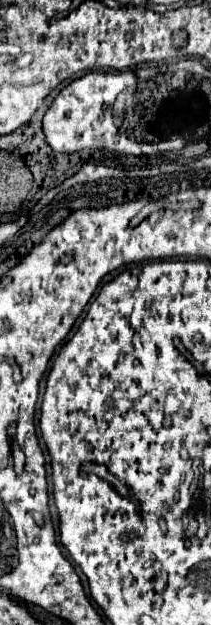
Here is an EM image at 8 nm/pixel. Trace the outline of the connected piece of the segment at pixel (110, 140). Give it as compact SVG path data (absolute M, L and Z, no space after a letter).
M91 71L75 81L71 81L61 93L55 97L53 105L47 109L43 117L43 133L45 141L55 153L75 153L81 149L109 149L117 153L129 155L131 133L123 133L111 115L111 107L115 97L135 81L131 71L125 73L97 73Z

